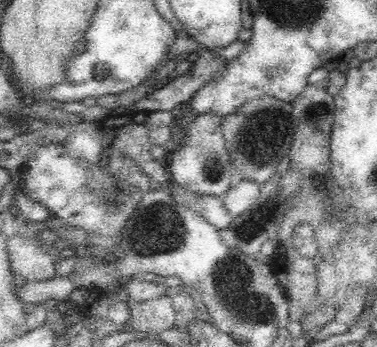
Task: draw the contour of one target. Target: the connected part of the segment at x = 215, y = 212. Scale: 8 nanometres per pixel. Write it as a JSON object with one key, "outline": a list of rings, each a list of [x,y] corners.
{"outline":[[[171,192],[173,199],[182,206],[189,206],[206,220],[215,226],[219,231],[228,228],[233,217],[228,214],[227,208],[223,205],[223,199],[219,196],[194,194],[184,197],[175,192]]]}

